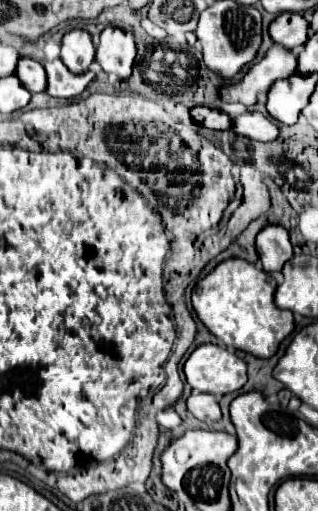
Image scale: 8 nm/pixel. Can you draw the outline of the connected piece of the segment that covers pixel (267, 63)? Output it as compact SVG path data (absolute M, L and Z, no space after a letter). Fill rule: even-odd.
M272 45L264 59L254 63L242 81L218 89L218 105L242 103L252 107L258 103L260 93L268 93L270 85L282 77L290 77L296 71L296 55L280 45Z

